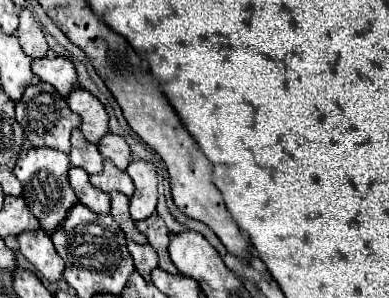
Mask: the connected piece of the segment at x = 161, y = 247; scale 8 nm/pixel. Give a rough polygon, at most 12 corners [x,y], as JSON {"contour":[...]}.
{"contour":[[157,213],[137,229],[159,255],[159,267],[177,273],[167,251],[171,233]]}

